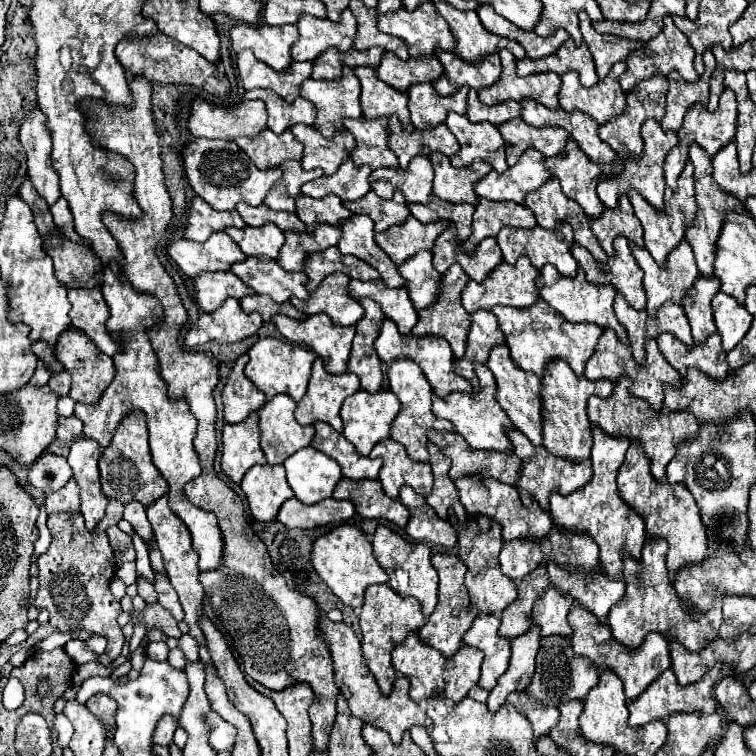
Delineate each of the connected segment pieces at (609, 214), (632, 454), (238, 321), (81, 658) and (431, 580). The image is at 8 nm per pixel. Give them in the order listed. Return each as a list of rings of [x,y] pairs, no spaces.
[[[620,195],[616,209],[604,209],[604,213],[598,219],[590,219],[590,229],[598,237],[602,249],[610,255],[614,251],[612,241],[618,233],[624,233],[626,239],[636,241],[636,245],[644,247],[642,241],[642,225],[632,213],[632,205],[628,195]]]
[[[634,441],[628,447],[626,459],[618,473],[620,497],[646,521],[646,533],[650,537],[664,537],[668,541],[668,571],[670,579],[674,573],[688,563],[698,563],[706,559],[706,531],[700,519],[700,509],[686,489],[686,485],[672,485],[668,481],[656,481],[650,473],[650,459],[646,457],[642,445]]]
[[[228,297],[214,313],[200,313],[198,321],[186,331],[184,343],[188,347],[202,345],[206,341],[236,343],[248,335],[254,335],[260,325],[260,313],[244,313],[238,299]]]
[[[80,639],[69,640],[64,646],[64,651],[68,653],[68,657],[70,657],[76,665],[82,665],[82,663],[88,663],[88,661],[96,659],[96,653],[88,651],[86,645],[84,645],[84,641],[80,641]]]
[[[378,525],[374,531],[374,557],[376,561],[382,565],[382,569],[388,573],[388,585],[404,597],[416,597],[422,603],[424,615],[430,617],[432,611],[436,609],[436,601],[438,601],[438,571],[434,569],[434,565],[430,563],[430,547],[418,541],[406,541],[402,539],[398,533],[394,533],[392,529]]]

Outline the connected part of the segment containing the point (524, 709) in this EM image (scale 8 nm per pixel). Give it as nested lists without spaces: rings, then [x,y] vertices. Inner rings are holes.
[[[526,691],[512,693],[508,697],[508,701],[518,709],[518,713],[522,713],[532,723],[534,737],[542,737],[542,735],[550,733],[550,729],[558,723],[558,709],[536,701]]]

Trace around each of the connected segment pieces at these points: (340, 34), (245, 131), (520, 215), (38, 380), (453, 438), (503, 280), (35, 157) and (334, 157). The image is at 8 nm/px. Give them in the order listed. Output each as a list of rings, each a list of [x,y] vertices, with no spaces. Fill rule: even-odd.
[[[348,9],[340,13],[338,23],[330,19],[300,15],[296,27],[298,41],[292,45],[294,61],[314,61],[320,53],[324,53],[330,47],[336,47],[338,51],[348,51],[354,43],[356,33],[354,15]]]
[[[194,99],[186,127],[194,137],[206,139],[256,137],[260,129],[266,127],[264,101],[240,101],[236,107],[224,109]]]
[[[480,199],[474,211],[472,235],[462,243],[462,249],[474,249],[478,241],[486,237],[496,237],[504,225],[512,227],[534,227],[536,217],[526,209],[526,205],[518,205],[512,201],[488,201]]]
[[[38,361],[36,373],[32,375],[30,385],[46,385],[46,383],[48,383],[48,379],[50,379],[50,371],[48,371],[48,367],[46,367],[42,361]]]
[[[430,429],[428,439],[436,443],[442,449],[442,453],[452,461],[450,477],[454,481],[462,475],[482,475],[482,477],[494,477],[508,485],[518,483],[520,459],[514,453],[470,449],[470,445],[466,445],[466,441],[458,437],[458,433],[448,433],[448,431]]]
[[[518,257],[518,261],[514,265],[502,261],[494,271],[488,273],[486,281],[476,283],[476,281],[468,279],[466,287],[462,289],[462,305],[468,313],[474,313],[474,309],[490,311],[494,305],[512,305],[512,307],[532,305],[540,297],[540,293],[534,285],[536,275],[538,275],[538,269],[532,267],[530,259],[526,259],[526,257]]]
[[[36,107],[20,125],[20,143],[28,155],[28,177],[42,199],[54,205],[60,197],[58,173],[52,165],[52,141],[46,129],[46,115]]]
[[[292,125],[290,131],[304,145],[300,165],[306,171],[320,167],[326,175],[330,175],[350,157],[350,151],[354,149],[354,137],[350,131],[338,131],[332,139],[322,137],[310,125]]]

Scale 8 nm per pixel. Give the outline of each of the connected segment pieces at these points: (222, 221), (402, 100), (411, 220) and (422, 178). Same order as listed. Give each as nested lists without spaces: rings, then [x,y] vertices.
[[[192,199],[184,227],[184,239],[202,243],[210,237],[210,233],[222,231],[226,227],[244,227],[244,221],[236,211],[214,211],[204,199]]]
[[[354,67],[354,75],[360,79],[362,95],[360,95],[360,107],[364,117],[376,119],[376,117],[388,117],[398,115],[404,129],[414,129],[408,113],[408,93],[398,91],[386,83],[382,83],[376,77],[376,71],[372,67]]]
[[[408,217],[402,225],[394,225],[382,233],[374,235],[374,241],[390,255],[396,265],[402,265],[408,257],[418,253],[420,249],[430,249],[436,237],[448,227],[446,219],[438,219],[432,223],[420,223],[416,217]]]
[[[414,157],[408,169],[376,169],[370,173],[372,191],[380,197],[390,199],[396,189],[406,197],[408,203],[428,201],[432,195],[432,177],[434,169],[428,157]]]

